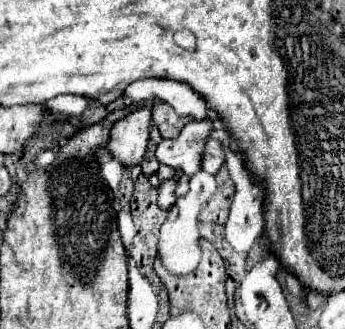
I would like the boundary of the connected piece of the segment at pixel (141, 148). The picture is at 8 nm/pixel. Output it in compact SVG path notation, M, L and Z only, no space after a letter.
M139 108L123 120L115 122L109 138L109 152L117 158L125 168L141 164L151 128L151 110Z

